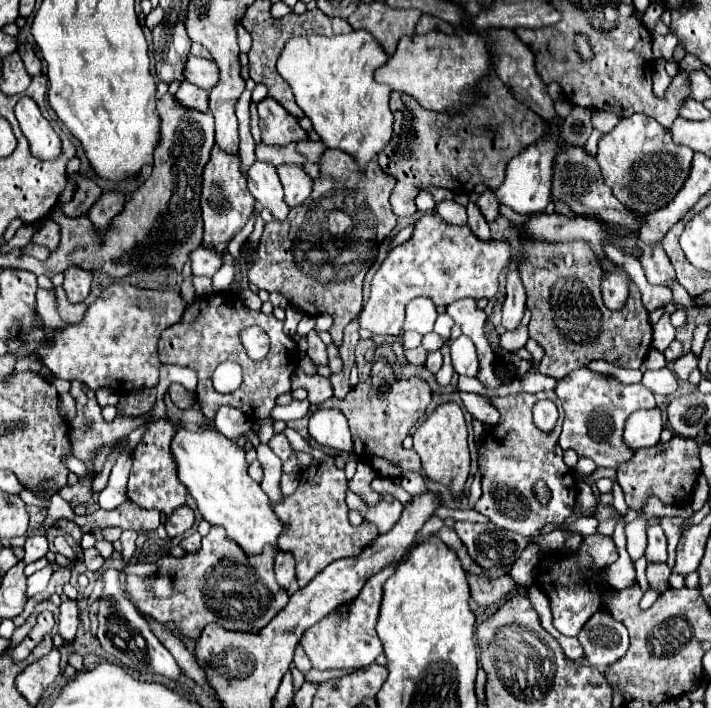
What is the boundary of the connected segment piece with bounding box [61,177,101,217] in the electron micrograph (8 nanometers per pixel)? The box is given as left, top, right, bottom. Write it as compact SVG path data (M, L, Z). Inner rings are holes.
M83 177L79 181L79 187L77 187L77 193L73 195L73 201L69 203L63 203L61 209L67 217L81 217L87 213L87 209L97 201L97 197L101 195L101 189L97 187L95 181Z

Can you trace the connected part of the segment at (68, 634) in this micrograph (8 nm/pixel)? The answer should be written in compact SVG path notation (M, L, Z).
M67 599L61 603L61 613L59 613L59 635L65 641L73 641L75 633L77 633L77 625L79 625L79 607L77 601Z

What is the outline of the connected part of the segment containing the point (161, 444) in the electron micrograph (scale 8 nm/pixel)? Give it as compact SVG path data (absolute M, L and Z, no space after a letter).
M169 419L153 421L145 433L145 437L139 441L135 453L133 453L133 467L129 475L129 487L127 495L129 499L143 507L143 509L159 509L165 515L171 515L173 509L185 503L187 489L185 485L177 479L177 467L173 461L173 455L169 451L171 439L175 433L175 425Z

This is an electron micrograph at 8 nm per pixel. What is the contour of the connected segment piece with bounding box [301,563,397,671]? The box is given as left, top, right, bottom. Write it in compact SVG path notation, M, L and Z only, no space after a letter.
M391 563L391 565L383 567L377 575L373 575L367 581L367 585L361 589L361 593L357 595L357 599L353 599L349 603L345 615L341 615L339 609L331 611L325 619L321 619L319 623L315 623L313 627L309 627L303 633L301 645L303 645L305 653L309 655L315 669L319 669L319 671L361 669L361 667L371 665L377 659L377 655L383 653L383 645L381 645L381 639L377 637L375 623L377 623L377 617L379 617L383 583L391 577L395 567L397 567L397 563Z

